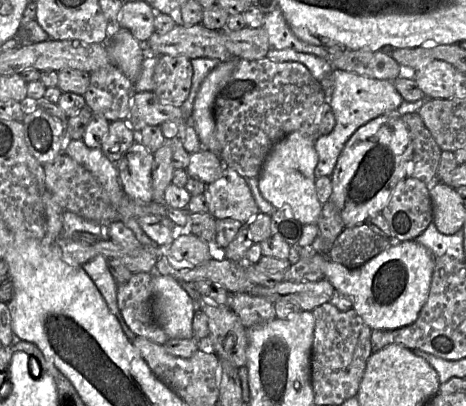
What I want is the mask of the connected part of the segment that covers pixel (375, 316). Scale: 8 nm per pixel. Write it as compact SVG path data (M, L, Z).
M415 240L390 245L356 269L348 269L331 261L326 254L317 253L311 245L298 247L297 253L300 258L313 257L324 279L351 300L352 309L371 330L393 330L414 323L427 301L435 267L435 257Z

